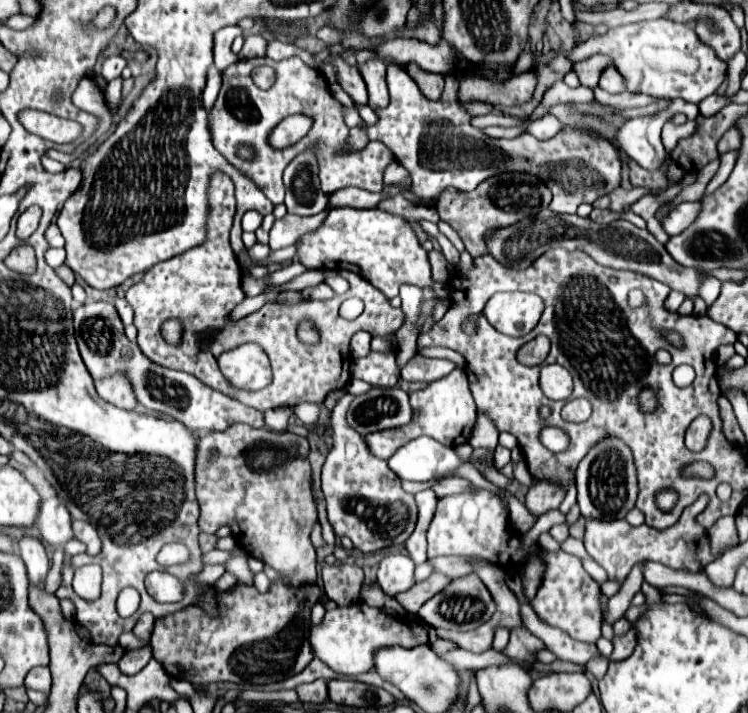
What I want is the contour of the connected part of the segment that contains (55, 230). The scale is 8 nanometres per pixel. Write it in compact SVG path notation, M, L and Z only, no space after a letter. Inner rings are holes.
M51 223L45 233L47 233L47 241L49 241L51 247L63 247L65 245L63 235L61 235L61 231L59 231L59 227L55 223Z

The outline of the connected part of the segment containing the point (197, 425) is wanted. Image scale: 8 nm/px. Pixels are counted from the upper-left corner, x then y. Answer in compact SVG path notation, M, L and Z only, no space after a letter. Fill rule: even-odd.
M97 301L89 305L81 305L73 313L73 325L75 325L75 339L81 351L81 357L93 377L113 375L115 371L127 371L129 377L135 381L135 385L147 387L147 389L135 389L137 401L151 409L159 411L163 415L169 415L181 423L185 423L187 429L193 429L195 433L211 433L211 431L225 431L235 423L245 423L251 427L265 427L263 415L257 409L251 409L237 399L223 395L221 391L215 391L207 385L203 385L199 379L195 379L189 373L183 371L171 371L161 365L153 365L147 361L147 357L137 349L135 343L131 343L125 337L123 323L117 315L115 305Z

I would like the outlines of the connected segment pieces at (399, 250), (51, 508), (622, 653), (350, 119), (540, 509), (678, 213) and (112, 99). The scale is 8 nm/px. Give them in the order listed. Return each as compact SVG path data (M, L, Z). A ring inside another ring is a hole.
M337 207L329 213L325 223L301 237L297 249L299 261L307 269L347 269L359 273L373 287L377 287L387 299L399 295L401 285L431 287L439 299L447 299L445 285L437 285L431 277L427 251L421 247L411 223L401 215L389 215L381 209L349 209Z
M57 497L45 499L41 503L41 513L37 517L39 535L45 543L51 547L65 545L67 541L73 539L73 529L71 529L71 515L65 509L65 505L59 503Z
M631 625L631 629L623 635L613 635L613 653L611 653L611 661L623 661L627 659L633 651L635 651L635 645L637 645L637 639L639 639L639 631L637 627Z
M341 107L341 113L343 113L343 119L345 119L345 123L349 125L349 127L357 127L357 125L361 125L363 123L363 119L359 117L359 113L355 111L355 109L351 109L351 107Z
M535 483L533 489L529 489L527 497L525 497L525 505L529 509L529 513L533 517L539 517L551 509L557 509L563 501L565 493L561 493L561 489L557 489L557 485L545 485L543 483Z
M679 203L665 219L663 219L663 229L669 233L669 235L677 235L681 233L681 229L687 229L687 225L691 225L691 221L695 221L699 215L699 205L701 203Z
M115 79L107 85L107 91L105 91L105 97L109 103L113 103L115 107L121 107L121 81L123 79Z

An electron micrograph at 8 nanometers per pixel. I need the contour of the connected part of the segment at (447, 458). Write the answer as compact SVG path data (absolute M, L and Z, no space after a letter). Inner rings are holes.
M419 437L409 441L401 451L389 459L389 467L409 481L431 481L443 477L457 477L457 469L463 465L453 447L441 447L431 437Z

